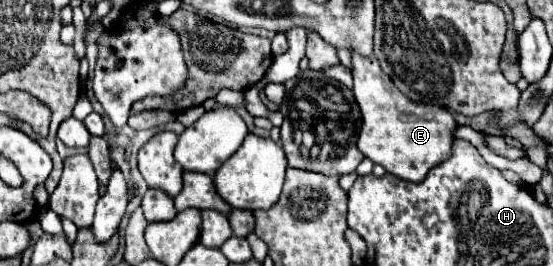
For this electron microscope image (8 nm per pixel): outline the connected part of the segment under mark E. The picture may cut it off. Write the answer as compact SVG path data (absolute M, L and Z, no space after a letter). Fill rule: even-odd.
M353 54L353 94L363 114L363 126L359 132L357 148L373 162L381 164L387 172L397 178L421 182L427 172L445 162L451 154L451 130L457 126L455 118L443 106L413 102L397 86L393 86L391 78L383 74L377 58L365 58Z

